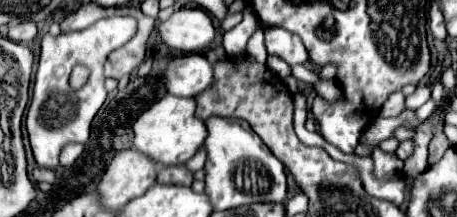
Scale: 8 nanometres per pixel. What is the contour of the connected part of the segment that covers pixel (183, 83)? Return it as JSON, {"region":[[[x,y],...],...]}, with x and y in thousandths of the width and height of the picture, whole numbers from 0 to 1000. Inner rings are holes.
{"region":[[[409,249],[383,267],[361,332],[361,396],[383,442],[431,442],[466,396],[466,304],[444,249]]]}

